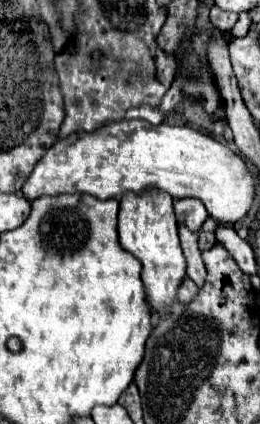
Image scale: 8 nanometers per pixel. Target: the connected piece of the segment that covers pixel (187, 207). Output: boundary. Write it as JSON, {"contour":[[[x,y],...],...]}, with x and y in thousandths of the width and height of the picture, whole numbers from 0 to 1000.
{"contour":[[[700,467],[669,476],[669,500],[685,514],[692,533],[723,533],[723,542],[738,547],[769,547],[785,519],[800,514],[800,500],[785,491],[785,481],[754,467]]]}

